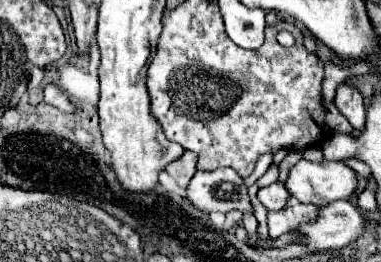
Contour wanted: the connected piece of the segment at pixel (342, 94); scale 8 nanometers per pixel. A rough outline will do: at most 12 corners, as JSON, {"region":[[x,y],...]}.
{"region":[[339,84],[335,106],[359,130],[365,126],[363,96],[351,84]]}

